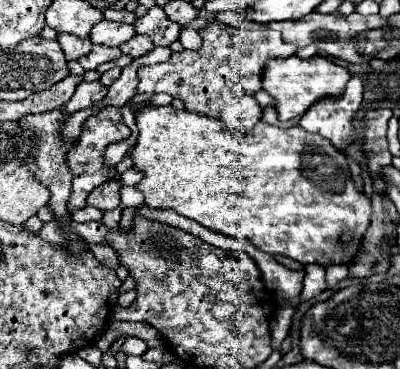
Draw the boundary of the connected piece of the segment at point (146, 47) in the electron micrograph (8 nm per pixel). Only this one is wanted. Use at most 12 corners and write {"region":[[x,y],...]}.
{"region":[[135,34],[119,50],[131,58],[145,56],[153,42]]}

